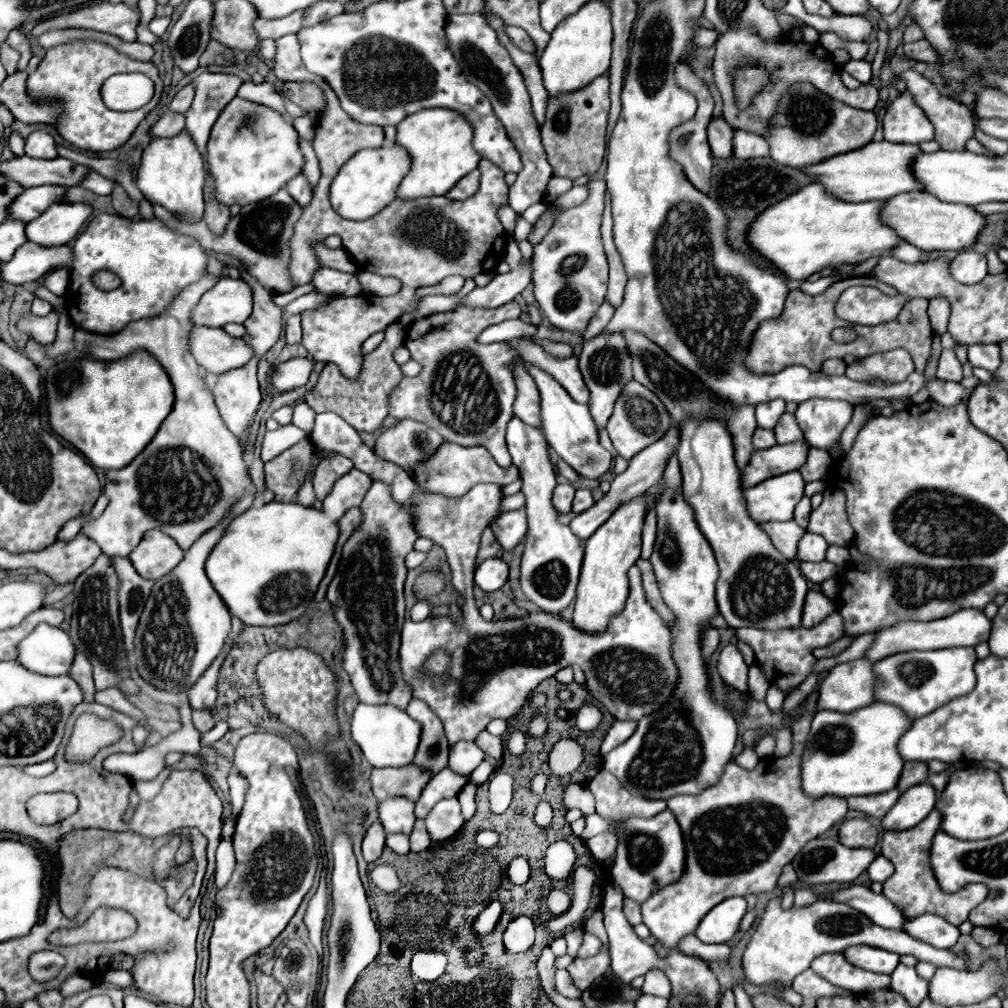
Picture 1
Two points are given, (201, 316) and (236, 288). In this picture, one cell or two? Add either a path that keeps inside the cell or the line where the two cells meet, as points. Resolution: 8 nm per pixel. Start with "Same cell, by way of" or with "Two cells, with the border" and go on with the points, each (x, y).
Same cell, by way of (218, 307)

